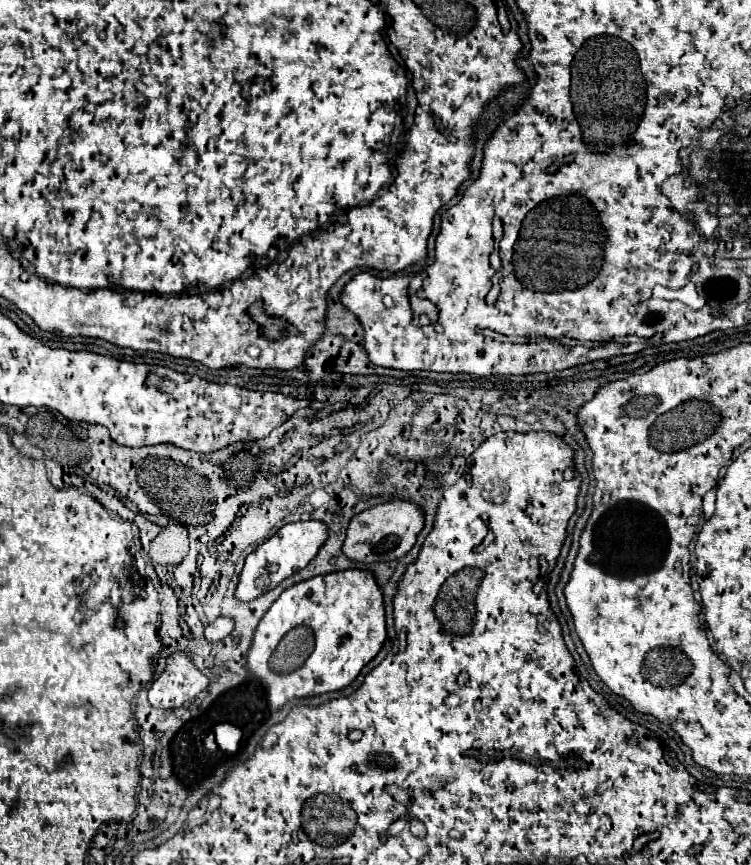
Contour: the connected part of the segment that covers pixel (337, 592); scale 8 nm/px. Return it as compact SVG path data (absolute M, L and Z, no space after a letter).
M342 570L332 574L320 574L310 580L298 582L284 590L280 598L270 606L258 624L252 648L248 654L250 672L268 686L270 708L278 710L288 700L334 692L356 680L360 670L380 652L386 640L384 596L376 584L376 576L370 570Z

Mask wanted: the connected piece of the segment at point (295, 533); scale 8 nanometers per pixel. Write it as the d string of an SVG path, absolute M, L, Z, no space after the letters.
M302 520L282 526L280 532L276 532L276 536L268 538L262 546L258 546L252 554L248 554L236 588L236 598L248 602L276 588L276 584L280 584L284 578L292 576L297 570L302 570L318 554L326 538L328 538L328 526L320 520Z

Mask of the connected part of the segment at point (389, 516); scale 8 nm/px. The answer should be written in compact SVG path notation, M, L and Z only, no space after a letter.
M408 500L378 504L352 518L344 542L344 554L354 562L364 564L398 560L414 546L422 528L424 528L424 510L418 504Z

